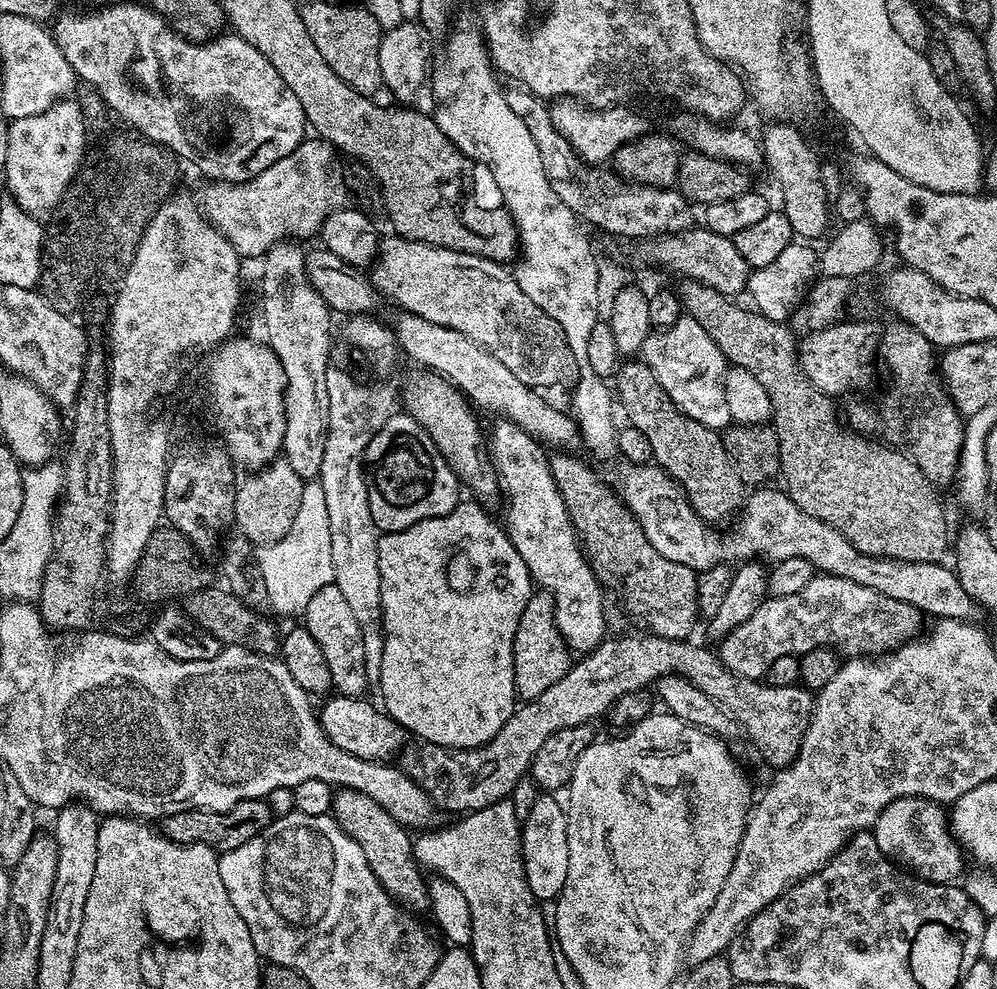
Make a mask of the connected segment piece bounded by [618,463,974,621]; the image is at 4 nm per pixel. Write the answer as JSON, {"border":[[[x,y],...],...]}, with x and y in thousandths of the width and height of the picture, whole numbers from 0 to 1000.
{"border":[[[627,468],[625,472],[620,501],[644,532],[652,552],[656,552],[664,564],[684,568],[684,572],[692,572],[697,579],[721,570],[738,572],[759,564],[766,568],[802,564],[814,570],[819,579],[844,582],[853,588],[873,593],[873,597],[881,597],[881,601],[889,601],[889,605],[909,609],[925,621],[931,622],[932,619],[935,625],[976,626],[977,608],[973,601],[969,601],[954,573],[946,574],[948,571],[943,568],[909,568],[865,560],[848,542],[841,540],[837,532],[828,532],[828,528],[808,520],[791,504],[789,496],[782,494],[781,497],[776,493],[778,491],[759,492],[747,505],[740,522],[742,535],[739,538],[721,538],[721,533],[711,533],[704,524],[700,524],[682,490],[664,474],[653,468]]]}

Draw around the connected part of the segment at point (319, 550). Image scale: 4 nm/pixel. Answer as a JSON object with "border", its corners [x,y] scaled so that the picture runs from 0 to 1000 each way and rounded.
{"border":[[[319,487],[306,488],[303,508],[291,540],[274,550],[256,555],[257,568],[267,588],[267,601],[272,618],[285,623],[300,624],[307,617],[311,605],[323,597],[323,593],[335,587],[335,568],[331,564],[331,523],[327,521],[327,499]]]}

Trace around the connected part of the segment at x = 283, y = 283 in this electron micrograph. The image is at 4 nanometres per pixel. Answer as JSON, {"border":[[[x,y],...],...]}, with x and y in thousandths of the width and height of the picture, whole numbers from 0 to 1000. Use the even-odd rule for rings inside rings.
{"border":[[[281,244],[274,248],[263,261],[263,317],[265,320],[266,347],[280,364],[284,374],[284,418],[287,433],[284,437],[284,462],[295,477],[307,487],[316,484],[322,475],[326,459],[327,435],[330,434],[331,402],[328,401],[327,374],[331,371],[333,352],[334,316],[309,281],[308,260],[294,244]]]}

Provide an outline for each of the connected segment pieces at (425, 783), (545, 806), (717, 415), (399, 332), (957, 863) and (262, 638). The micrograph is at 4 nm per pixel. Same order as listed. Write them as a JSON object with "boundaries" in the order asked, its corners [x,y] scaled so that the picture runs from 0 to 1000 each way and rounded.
{"boundaries":[[[[657,641],[649,642],[618,643],[615,647],[614,644],[607,645],[594,659],[583,662],[567,684],[556,690],[556,694],[544,698],[540,706],[525,709],[506,731],[504,738],[499,738],[499,742],[495,742],[495,746],[491,746],[491,750],[487,750],[482,756],[450,758],[438,752],[422,751],[422,756],[413,768],[413,777],[411,776],[413,788],[433,808],[433,812],[442,822],[468,823],[490,817],[493,813],[513,806],[517,793],[531,782],[536,762],[544,754],[544,750],[548,750],[548,746],[552,746],[560,738],[595,730],[594,728],[600,727],[609,716],[613,717],[619,706],[633,705],[633,700],[638,700],[649,692],[650,695],[657,693],[665,684],[677,683],[688,686],[697,696],[704,698],[708,706],[712,706],[720,715],[726,717],[745,740],[747,738],[754,747],[755,754],[762,759],[763,766],[774,776],[774,779],[788,777],[798,767],[804,754],[804,746],[808,742],[808,734],[814,725],[816,704],[811,697],[805,694],[776,694],[760,688],[749,688],[722,670],[717,658],[709,659],[690,647],[669,647]]],[[[546,803],[538,808],[532,825],[523,834],[522,858],[525,868],[526,883],[528,884],[529,895],[538,906],[539,911],[555,911],[562,905],[564,896],[568,892],[568,880],[571,879],[571,847],[569,822],[565,814],[557,811],[558,807],[552,803]]],[[[683,317],[670,332],[652,335],[644,353],[644,363],[656,374],[656,382],[664,386],[664,394],[668,394],[670,401],[696,423],[696,427],[719,435],[726,435],[735,428],[726,397],[726,359],[716,342],[712,342],[696,322]]],[[[398,314],[397,325],[391,328],[397,337],[397,347],[402,357],[406,356],[411,363],[425,374],[432,374],[445,381],[461,393],[474,410],[486,413],[489,417],[498,417],[498,422],[514,425],[528,439],[554,455],[578,455],[582,453],[582,433],[570,417],[557,413],[545,404],[539,393],[528,390],[528,386],[520,386],[491,354],[479,350],[467,338],[459,338],[459,334],[451,334],[447,330],[439,330],[435,326],[427,326],[427,322],[419,322],[419,317]]],[[[906,805],[885,823],[881,823],[877,834],[877,844],[881,859],[900,875],[920,885],[934,894],[953,894],[962,891],[967,878],[969,862],[957,848],[952,826],[948,818],[938,809],[924,809],[921,805]]],[[[214,593],[194,599],[184,608],[183,614],[194,629],[207,637],[222,652],[231,655],[246,655],[260,663],[276,664],[281,657],[282,640],[265,624],[264,618],[247,613],[234,599]]]]}

